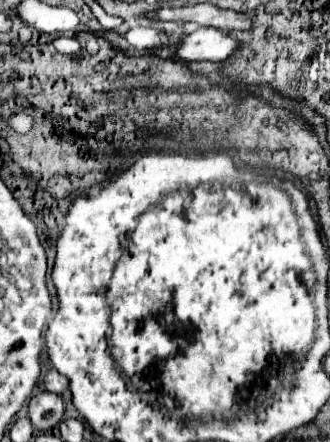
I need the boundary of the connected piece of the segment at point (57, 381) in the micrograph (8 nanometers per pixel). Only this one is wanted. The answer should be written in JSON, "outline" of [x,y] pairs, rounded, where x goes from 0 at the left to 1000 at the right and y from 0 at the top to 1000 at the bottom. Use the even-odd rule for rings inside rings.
{"outline":[[[152,837],[139,851],[133,851],[133,882],[152,882],[152,887],[170,887],[170,891],[188,891],[194,882],[206,878],[206,864],[188,846],[176,846],[170,837]]]}

